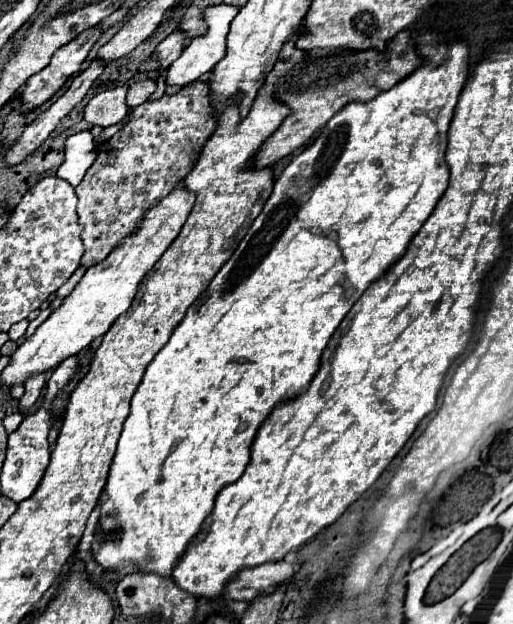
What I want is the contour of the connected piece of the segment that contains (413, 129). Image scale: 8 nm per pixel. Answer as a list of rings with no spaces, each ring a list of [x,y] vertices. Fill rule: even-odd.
[[[423,31],[423,35],[417,39],[417,51],[425,59],[423,67],[415,69],[407,79],[403,79],[403,83],[397,83],[395,87],[391,87],[391,91],[385,91],[383,95],[377,95],[375,99],[371,99],[367,103],[349,103],[347,107],[343,107],[343,111],[339,111],[339,115],[335,115],[335,119],[331,119],[327,123],[327,127],[323,127],[319,137],[307,149],[303,149],[297,157],[293,157],[293,161],[285,167],[285,171],[275,181],[275,189],[273,189],[271,197],[263,205],[263,211],[253,221],[253,225],[249,227],[247,235],[243,237],[243,241],[239,243],[239,247],[235,249],[231,259],[219,269],[219,273],[213,277],[209,287],[187,309],[187,315],[177,325],[177,329],[173,331],[167,345],[149,363],[149,367],[143,375],[143,381],[131,399],[131,413],[123,425],[117,453],[111,463],[109,479],[105,485],[107,501],[101,507],[101,519],[99,519],[103,533],[121,529],[121,539],[119,541],[107,539],[103,543],[101,543],[101,539],[95,539],[91,545],[95,561],[105,571],[117,571],[121,565],[129,563],[129,565],[139,567],[137,573],[155,573],[155,575],[171,577],[175,565],[187,551],[187,545],[199,533],[205,517],[213,511],[213,501],[215,501],[217,493],[223,487],[227,487],[229,483],[235,483],[243,475],[243,471],[249,463],[249,447],[257,435],[257,429],[263,425],[263,421],[273,413],[273,409],[279,403],[291,401],[307,391],[311,379],[319,371],[321,355],[327,349],[327,345],[329,345],[335,329],[343,321],[343,317],[349,313],[353,303],[365,293],[365,289],[373,281],[383,277],[385,271],[391,267],[391,263],[401,259],[401,255],[409,247],[409,241],[421,229],[421,225],[427,221],[427,217],[431,215],[439,197],[447,189],[447,183],[449,183],[449,167],[445,163],[447,129],[449,129],[449,123],[453,117],[453,109],[459,101],[459,93],[465,85],[469,49],[465,43],[461,43],[449,35],[445,41],[439,41],[437,33]]]

